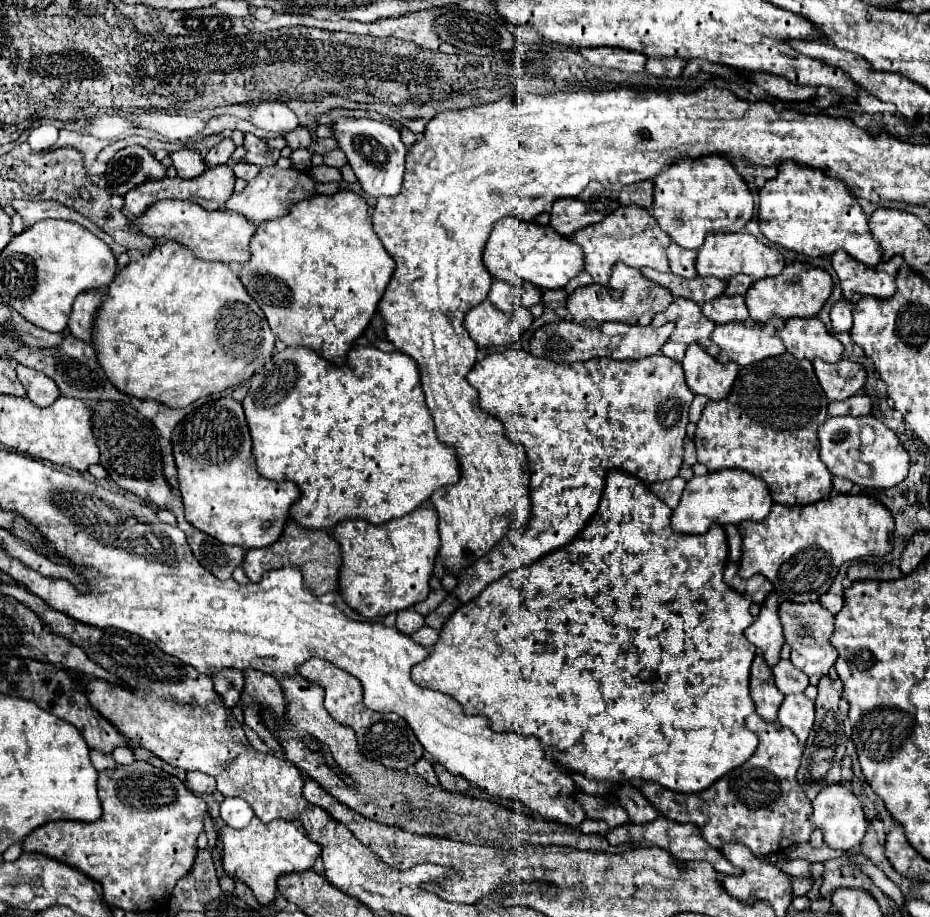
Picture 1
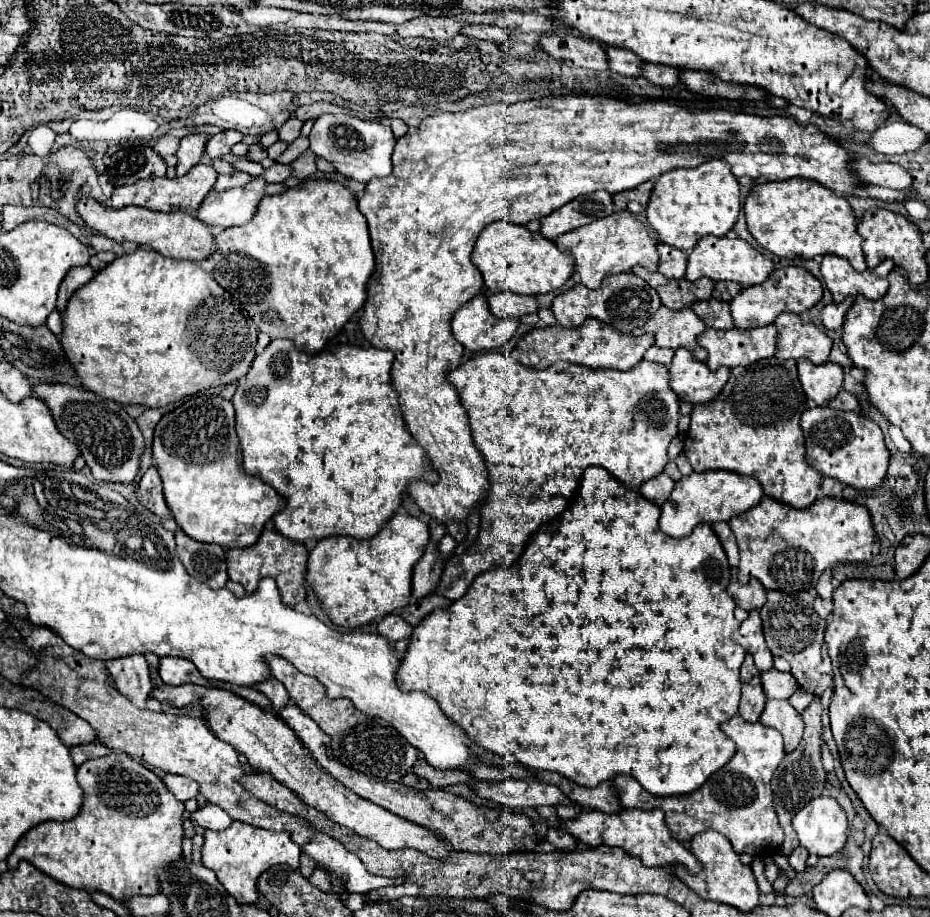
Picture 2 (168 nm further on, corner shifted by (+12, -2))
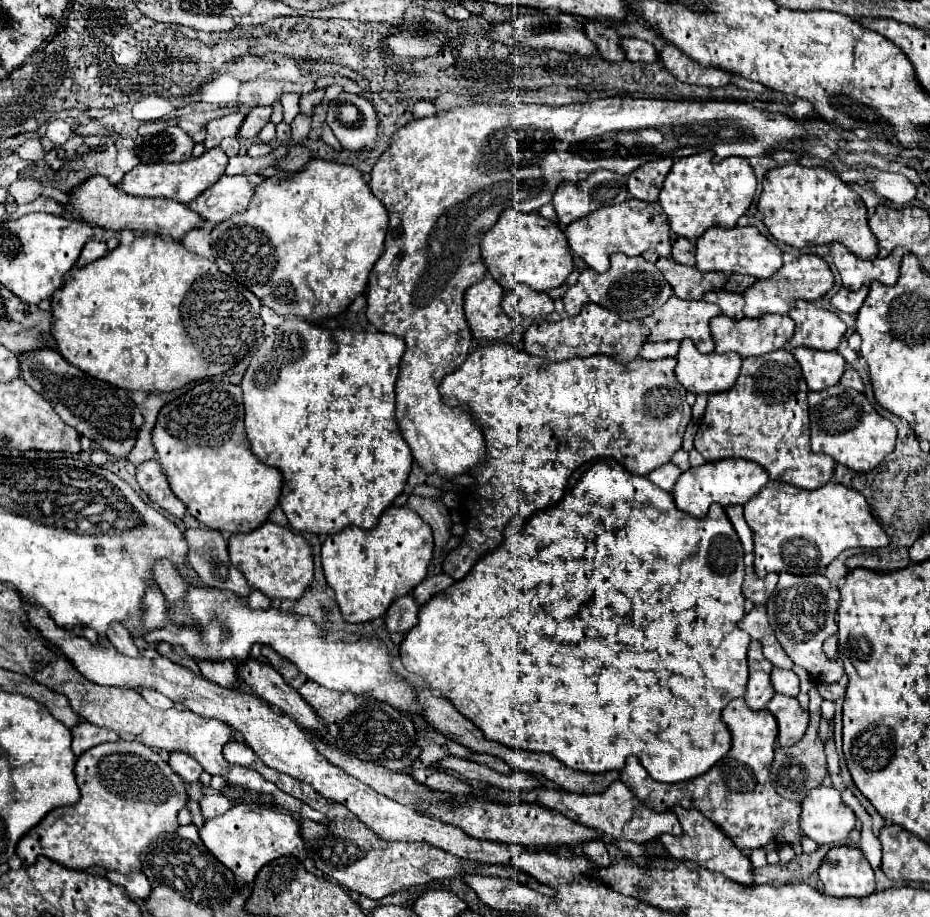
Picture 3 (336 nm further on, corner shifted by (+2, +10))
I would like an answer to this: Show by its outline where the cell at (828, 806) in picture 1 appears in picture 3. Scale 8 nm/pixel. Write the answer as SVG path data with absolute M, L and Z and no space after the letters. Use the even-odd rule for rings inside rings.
M817 786L803 800L801 828L803 832L821 844L845 844L855 828L853 810L841 800L835 788Z

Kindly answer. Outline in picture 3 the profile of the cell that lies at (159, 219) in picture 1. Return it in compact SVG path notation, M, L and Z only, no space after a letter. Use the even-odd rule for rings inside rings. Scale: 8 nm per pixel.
M93 176L77 186L75 192L71 192L69 208L73 210L75 218L81 218L89 224L97 224L107 230L137 230L137 232L151 232L159 236L171 236L173 240L181 240L187 232L201 228L205 220L197 216L189 206L181 202L169 202L169 198L133 198L125 194L119 186L109 184L103 176Z

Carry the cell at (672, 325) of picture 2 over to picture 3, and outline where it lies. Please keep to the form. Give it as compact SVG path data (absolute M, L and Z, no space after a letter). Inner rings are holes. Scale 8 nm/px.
M671 296L669 302L661 310L655 310L651 316L643 318L641 322L651 330L649 342L667 342L667 340L679 340L681 342L685 338L691 338L699 352L709 354L715 350L715 340L711 336L709 322L711 322L711 318L715 318L719 314L721 314L721 308L717 308L715 304L709 304L703 300L689 302L689 300L681 300L677 296Z

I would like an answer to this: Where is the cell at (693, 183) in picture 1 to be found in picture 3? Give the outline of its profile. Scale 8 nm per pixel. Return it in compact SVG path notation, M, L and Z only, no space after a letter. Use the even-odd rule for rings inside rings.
M697 152L679 158L673 164L671 172L663 182L659 204L669 220L673 234L695 240L711 226L735 228L737 218L743 216L751 206L755 190L757 180L753 176L753 168L745 158L717 158L715 154Z

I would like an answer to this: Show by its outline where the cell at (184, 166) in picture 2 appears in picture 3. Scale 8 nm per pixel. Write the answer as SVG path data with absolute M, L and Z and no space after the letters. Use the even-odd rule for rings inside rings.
M235 112L235 114L229 114L229 116L223 116L223 118L207 122L207 126L205 126L207 136L205 136L205 142L203 142L205 150L219 146L219 142L223 138L227 138L227 136L235 136L237 134L237 126L241 124L241 118L245 118L245 116Z

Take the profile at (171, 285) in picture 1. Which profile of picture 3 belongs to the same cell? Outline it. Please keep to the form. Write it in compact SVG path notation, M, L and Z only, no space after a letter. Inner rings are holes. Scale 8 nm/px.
M137 236L129 246L119 244L113 252L105 254L103 258L99 258L97 262L91 262L89 266L83 268L73 268L67 276L65 286L53 294L53 336L57 338L57 348L59 354L71 362L73 366L77 366L79 370L87 372L93 378L99 378L103 382L109 382L117 388L125 388L125 390L143 390L143 392L173 392L183 388L189 382L207 378L207 376L215 376L215 374L223 374L231 368L235 368L245 354L257 344L257 340L263 336L263 320L259 316L261 310L261 302L241 284L233 282L227 274L223 274L215 262L189 252L181 242L175 240L165 240L161 236Z

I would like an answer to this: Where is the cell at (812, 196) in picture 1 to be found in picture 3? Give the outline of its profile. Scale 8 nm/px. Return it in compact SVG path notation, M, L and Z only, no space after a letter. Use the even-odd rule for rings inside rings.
M785 164L769 170L763 178L763 192L759 196L757 210L763 216L763 224L767 226L769 234L777 242L797 248L841 242L863 260L871 260L879 254L877 238L869 228L863 200L839 178L837 172L829 168Z

